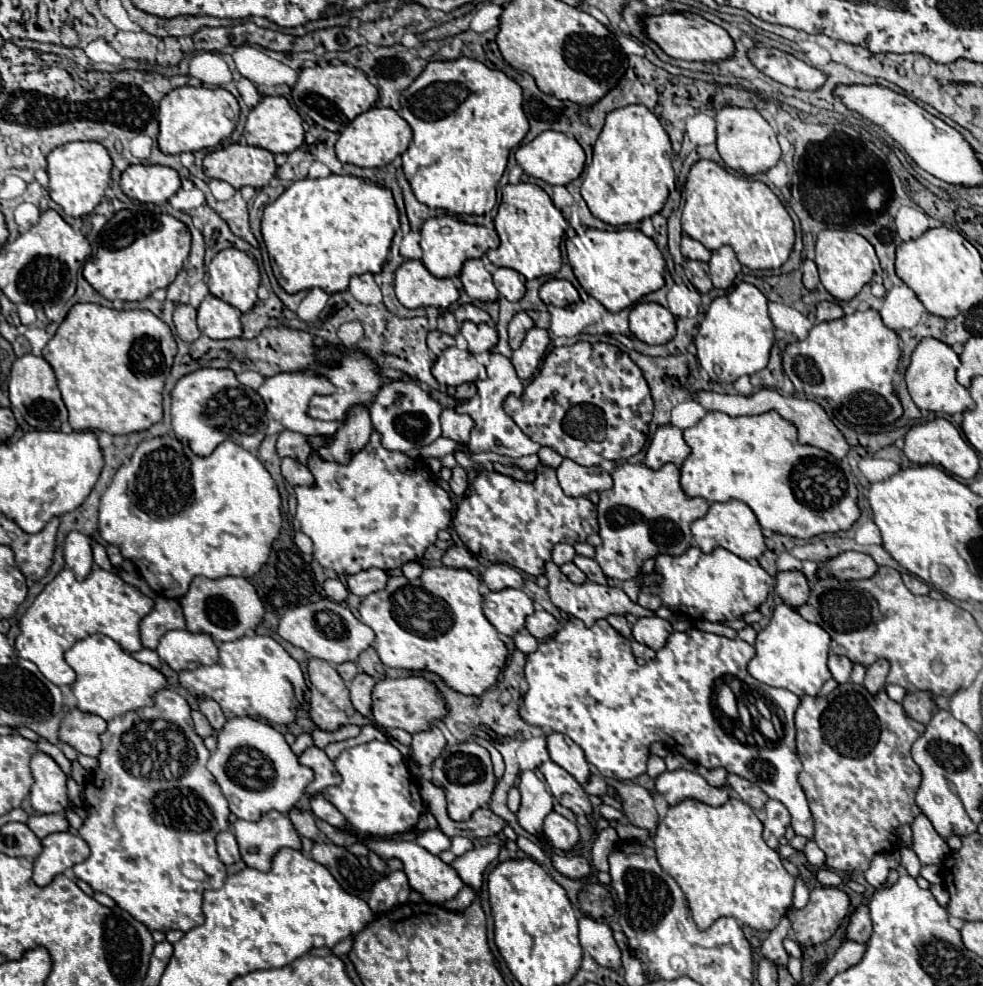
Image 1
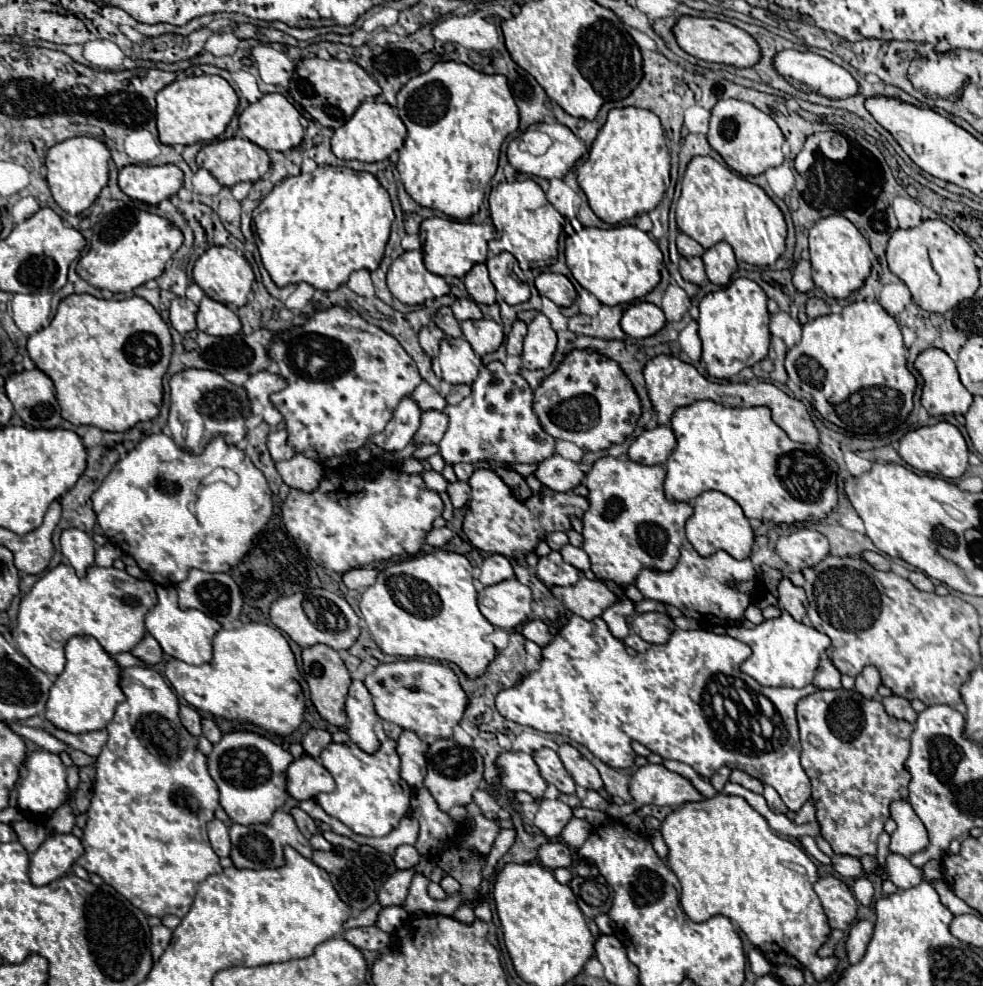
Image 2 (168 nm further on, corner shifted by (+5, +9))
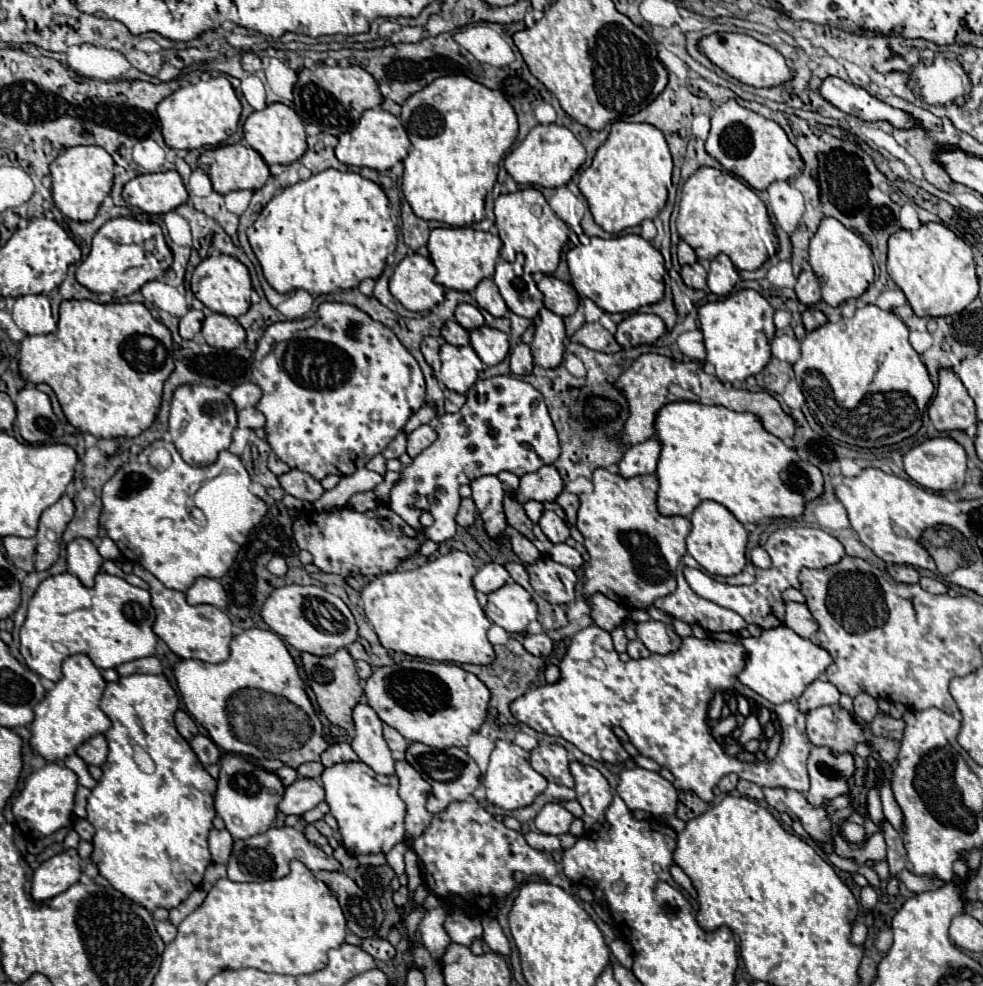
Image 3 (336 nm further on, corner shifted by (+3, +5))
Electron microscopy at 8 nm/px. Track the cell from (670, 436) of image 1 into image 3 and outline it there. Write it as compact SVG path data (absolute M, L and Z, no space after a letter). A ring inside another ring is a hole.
M656 438L630 446L624 452L622 460L618 462L618 474L622 478L654 474L656 472L656 454L660 454L660 442L656 442Z

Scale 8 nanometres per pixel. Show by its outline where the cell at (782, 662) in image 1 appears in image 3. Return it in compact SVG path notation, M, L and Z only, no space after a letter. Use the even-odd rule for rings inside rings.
M786 626L764 630L760 638L740 638L740 642L748 652L748 664L738 674L738 680L772 704L792 702L800 698L806 686L812 684L832 664L832 658L824 648L800 638Z

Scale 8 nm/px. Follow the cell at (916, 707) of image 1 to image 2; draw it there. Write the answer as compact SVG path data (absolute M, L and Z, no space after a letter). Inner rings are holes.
M890 696L890 698L884 698L882 700L882 704L884 704L884 708L886 708L886 712L890 714L890 716L894 716L894 718L900 718L900 720L908 720L908 722L916 722L916 718L918 718L918 712L912 708L912 704L910 704L910 700L908 698L904 698L904 696Z

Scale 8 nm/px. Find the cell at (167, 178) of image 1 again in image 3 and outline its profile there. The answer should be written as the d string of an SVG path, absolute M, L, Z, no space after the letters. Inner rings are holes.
M178 172L140 174L124 186L124 200L146 214L166 214L188 202L188 192Z

